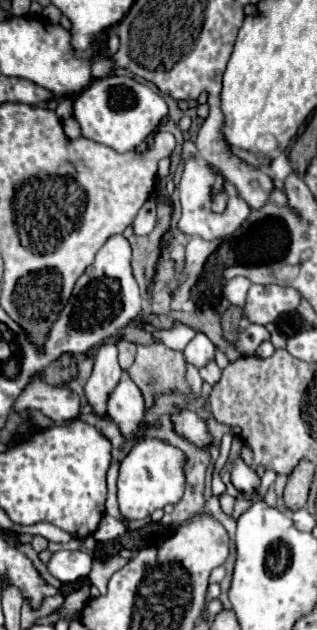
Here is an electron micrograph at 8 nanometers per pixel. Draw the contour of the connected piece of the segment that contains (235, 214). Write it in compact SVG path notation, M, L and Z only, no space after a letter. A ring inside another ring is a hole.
M196 157L188 159L186 167L184 167L184 173L182 173L182 179L180 179L180 187L178 187L178 193L180 193L180 201L182 201L182 217L180 217L180 231L184 233L190 233L190 235L200 235L202 239L206 241L212 241L212 239L226 239L230 237L236 229L240 229L248 215L250 215L250 209L248 205L244 205L244 201L240 201L236 197L236 189L234 185L226 183L226 193L230 195L230 201L228 201L228 209L224 213L212 213L210 211L210 195L212 195L212 183L214 183L214 173L210 171L210 165L202 165Z

